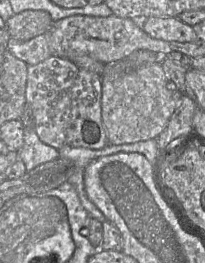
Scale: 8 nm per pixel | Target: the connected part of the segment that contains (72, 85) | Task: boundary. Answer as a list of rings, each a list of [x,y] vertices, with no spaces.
[[[51,55],[44,61],[27,66],[26,102],[31,106],[34,129],[39,139],[56,149],[64,146],[101,149],[108,144],[101,118],[101,76],[81,69],[70,60]]]

